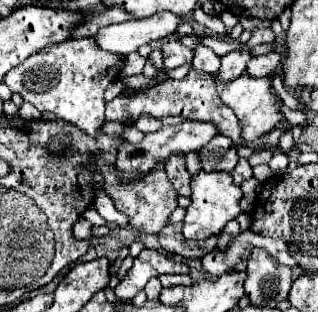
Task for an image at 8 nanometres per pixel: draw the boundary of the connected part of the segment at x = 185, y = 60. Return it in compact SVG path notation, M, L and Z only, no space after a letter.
M168 40L162 44L164 68L178 68L192 62L192 50L186 48L180 40Z

